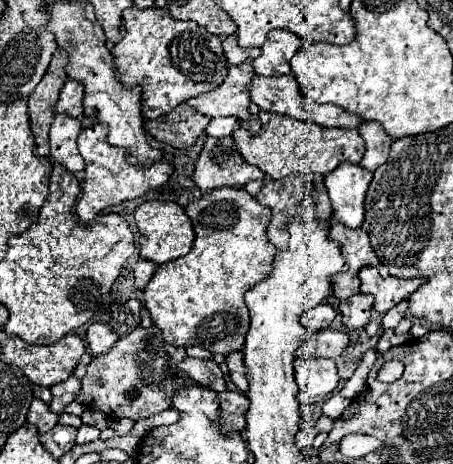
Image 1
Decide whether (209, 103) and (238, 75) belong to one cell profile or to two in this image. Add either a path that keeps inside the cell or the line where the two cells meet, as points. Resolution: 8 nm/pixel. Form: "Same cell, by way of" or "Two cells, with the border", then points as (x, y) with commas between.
Same cell, by way of (220, 98)

